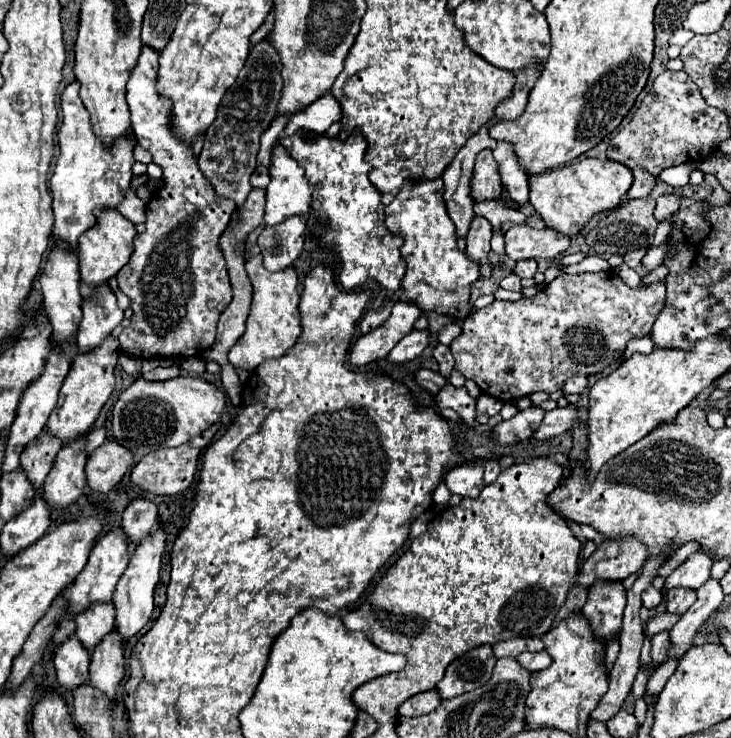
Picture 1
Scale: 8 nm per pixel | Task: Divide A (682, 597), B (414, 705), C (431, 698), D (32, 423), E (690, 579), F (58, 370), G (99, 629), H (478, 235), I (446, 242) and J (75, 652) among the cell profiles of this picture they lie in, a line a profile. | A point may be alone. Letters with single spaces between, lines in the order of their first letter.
A
B C
D F
E
G
H
I
J

